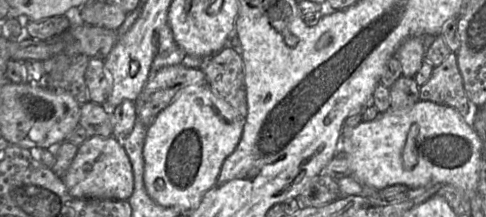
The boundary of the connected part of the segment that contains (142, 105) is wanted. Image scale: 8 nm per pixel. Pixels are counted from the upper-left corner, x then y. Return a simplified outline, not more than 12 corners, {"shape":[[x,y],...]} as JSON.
{"shape":[[166,66],[136,99],[137,120],[150,127],[188,86],[205,85],[200,68]]}

